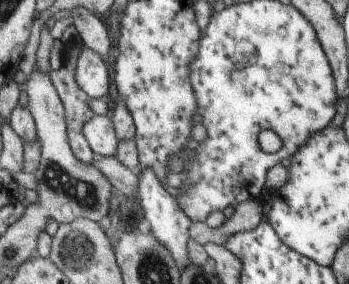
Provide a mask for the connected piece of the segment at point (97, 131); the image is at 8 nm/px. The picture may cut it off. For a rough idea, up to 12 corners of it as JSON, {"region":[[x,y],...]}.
{"region":[[93,115],[81,128],[97,157],[114,156],[118,138],[110,118]]}

